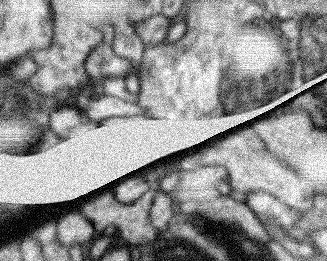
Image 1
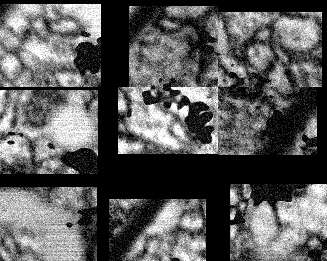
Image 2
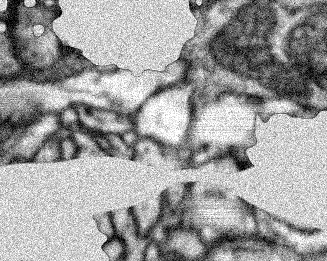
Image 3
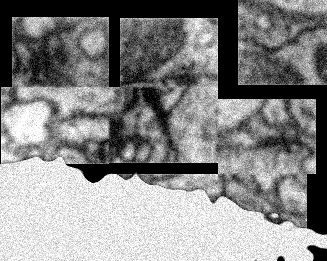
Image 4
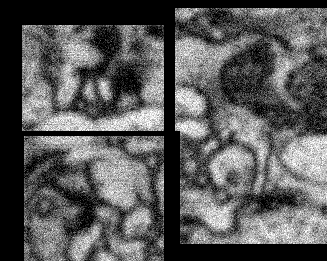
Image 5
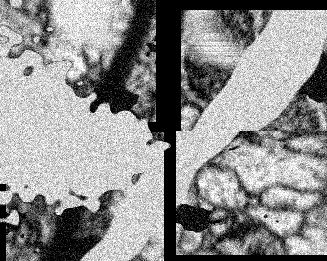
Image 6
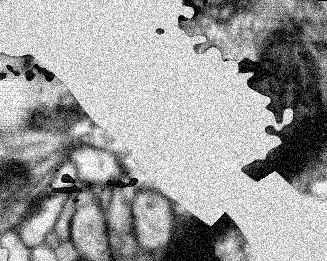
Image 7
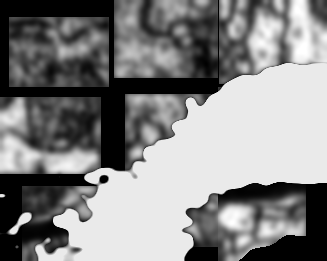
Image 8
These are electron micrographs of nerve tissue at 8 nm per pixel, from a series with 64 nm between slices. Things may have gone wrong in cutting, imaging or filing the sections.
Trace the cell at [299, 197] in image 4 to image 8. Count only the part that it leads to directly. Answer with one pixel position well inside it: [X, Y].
[235, 217]

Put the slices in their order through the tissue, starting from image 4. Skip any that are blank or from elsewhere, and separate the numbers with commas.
4, 5, 3, 7, 6, 1, 2, 8

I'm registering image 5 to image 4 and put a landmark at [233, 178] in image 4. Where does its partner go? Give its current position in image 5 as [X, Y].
[197, 177]

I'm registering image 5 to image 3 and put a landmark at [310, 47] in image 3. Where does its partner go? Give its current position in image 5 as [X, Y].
[320, 84]

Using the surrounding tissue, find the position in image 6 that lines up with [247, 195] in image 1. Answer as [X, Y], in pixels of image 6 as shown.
[260, 200]

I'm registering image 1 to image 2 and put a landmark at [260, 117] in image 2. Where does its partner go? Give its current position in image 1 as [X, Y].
[302, 39]

